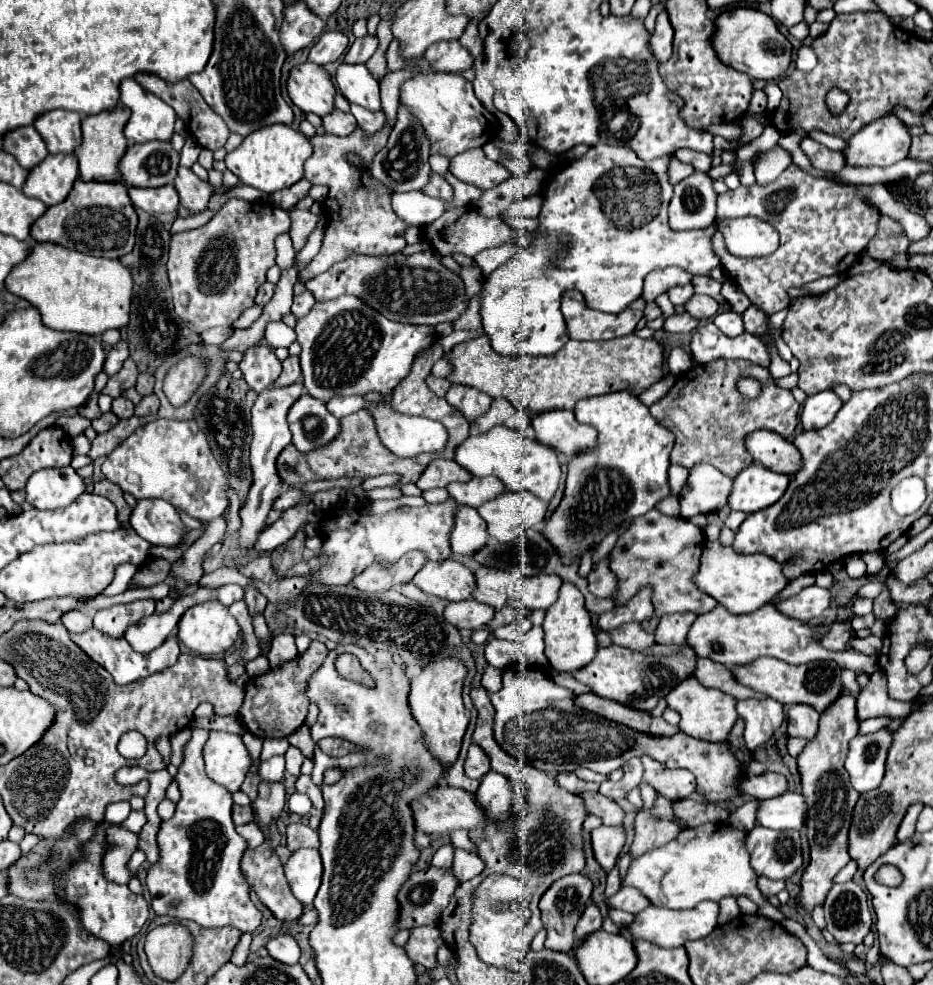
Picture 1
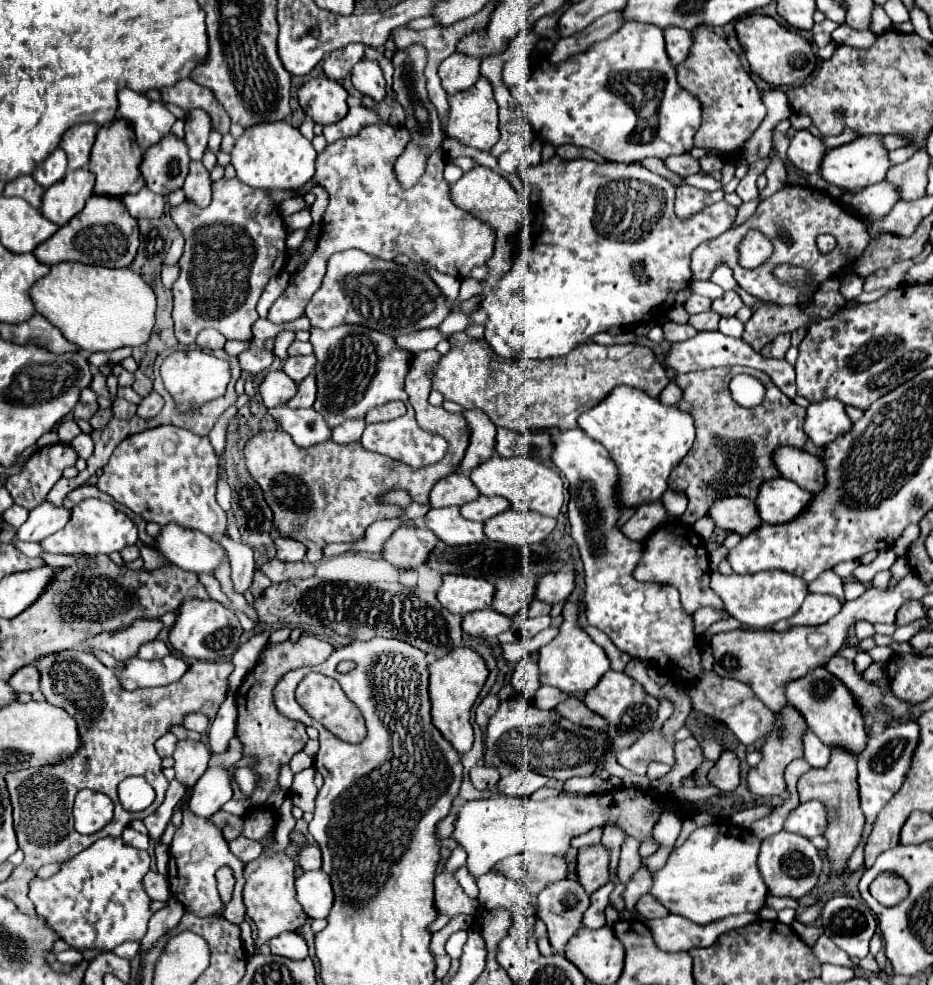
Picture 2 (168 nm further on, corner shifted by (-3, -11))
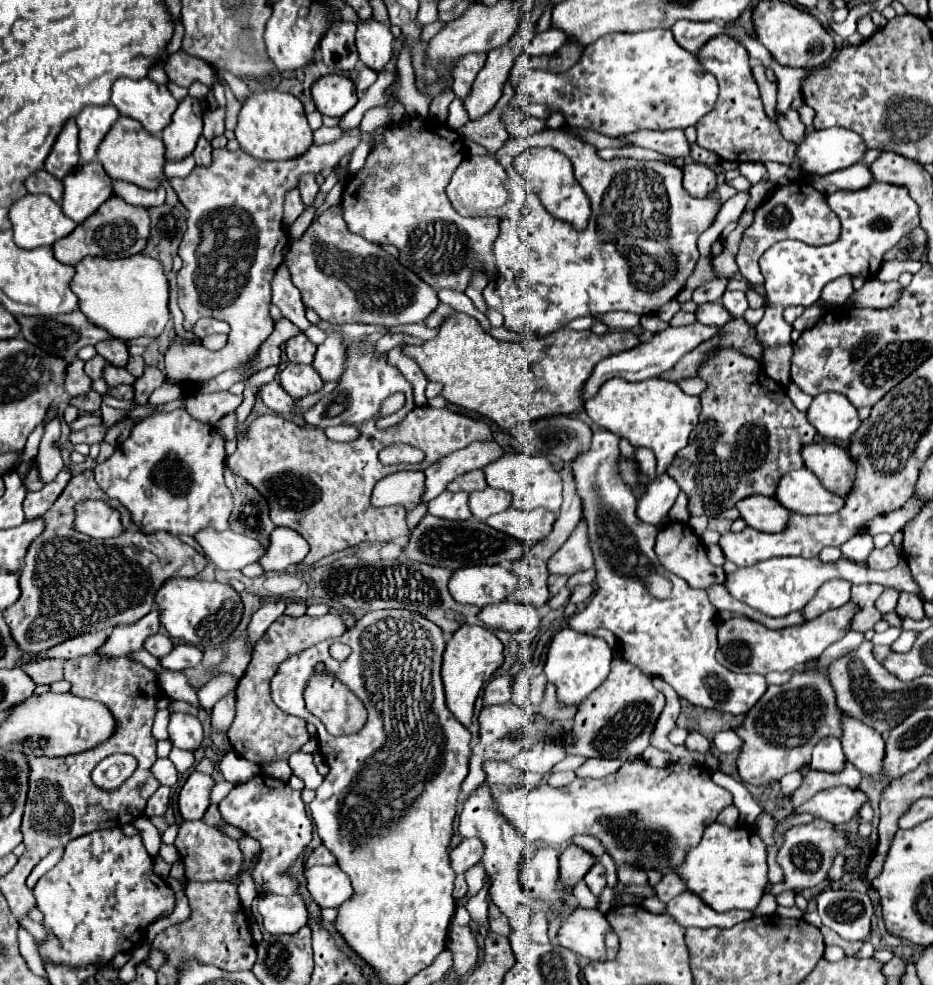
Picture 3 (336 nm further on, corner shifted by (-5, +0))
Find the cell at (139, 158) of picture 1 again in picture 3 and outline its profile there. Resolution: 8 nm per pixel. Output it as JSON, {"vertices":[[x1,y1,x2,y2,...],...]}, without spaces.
{"vertices":[[186,96,170,122,162,130,162,142,166,146,166,162,180,162,192,154,202,134,202,108,196,100]]}

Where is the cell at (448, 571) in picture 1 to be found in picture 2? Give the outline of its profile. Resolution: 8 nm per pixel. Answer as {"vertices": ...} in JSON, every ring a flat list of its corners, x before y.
{"vertices":[[446,575,438,589,438,601,452,613,468,615,478,609,488,609,494,599,494,585,478,577]]}

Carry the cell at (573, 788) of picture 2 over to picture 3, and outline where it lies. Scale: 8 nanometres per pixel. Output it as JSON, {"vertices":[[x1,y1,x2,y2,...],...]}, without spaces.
{"vertices":[[556,772,556,774,552,774,552,776,548,778,548,784,550,784,550,786,566,786,566,784,570,784,574,778,576,778,574,772]]}

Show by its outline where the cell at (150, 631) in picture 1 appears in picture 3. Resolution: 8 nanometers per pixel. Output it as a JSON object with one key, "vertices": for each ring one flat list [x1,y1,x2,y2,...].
{"vertices":[[154,634,154,636,146,638,146,642,144,642,144,650,148,650,156,658,166,656,172,650,172,646,174,646,172,638,164,636,164,634]]}

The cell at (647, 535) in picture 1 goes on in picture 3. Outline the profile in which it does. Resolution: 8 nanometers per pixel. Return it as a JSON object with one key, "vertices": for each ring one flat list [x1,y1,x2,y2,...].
{"vertices":[[668,522,668,524,664,524,660,528,660,532,658,532,658,536,656,536,654,552,656,552,658,560,660,560,660,564,668,572,672,572,678,578,686,580,690,588,702,588,704,590,704,588,708,588,712,584,724,584,724,570,710,564,710,560,706,558,704,542,698,536,694,536,694,530,684,522]]}

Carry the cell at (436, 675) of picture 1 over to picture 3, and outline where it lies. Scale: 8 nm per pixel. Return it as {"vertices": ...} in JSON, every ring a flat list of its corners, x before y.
{"vertices":[[462,626,446,642,446,650,442,656,442,682,446,692,446,706,462,726,470,726,478,692,484,682,494,674,494,670,502,664,502,660,502,642,488,628,482,626]]}

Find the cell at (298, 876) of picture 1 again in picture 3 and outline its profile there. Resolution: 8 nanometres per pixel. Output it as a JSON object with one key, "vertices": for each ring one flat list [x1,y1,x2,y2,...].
{"vertices":[[312,866,304,870,310,898,320,908,338,908,352,894,350,880,338,866]]}

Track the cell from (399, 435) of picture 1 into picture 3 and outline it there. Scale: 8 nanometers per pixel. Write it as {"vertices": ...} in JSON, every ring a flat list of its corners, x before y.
{"vertices":[[348,340,346,342,346,368,344,368,342,376,338,378,338,386,330,394,326,394,316,406,312,406,304,414,304,420,312,426,318,426,318,428,328,428,328,426,338,426,338,424,362,424,364,420,376,416,382,400,386,400,390,394,396,394,396,392,406,394,406,404,396,414,386,416,386,418,378,418,376,428,380,428,380,430,388,430,388,428,398,426,406,418,406,414,414,408,412,386,404,378,404,374,388,362,386,354,376,352,376,344,366,346,360,340]]}

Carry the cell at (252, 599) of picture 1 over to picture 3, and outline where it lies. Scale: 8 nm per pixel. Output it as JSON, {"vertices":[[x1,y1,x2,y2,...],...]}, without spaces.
{"vertices":[[274,528,270,534,270,544,258,564,264,572,286,570,292,564,298,564,308,554,308,542,292,528]]}

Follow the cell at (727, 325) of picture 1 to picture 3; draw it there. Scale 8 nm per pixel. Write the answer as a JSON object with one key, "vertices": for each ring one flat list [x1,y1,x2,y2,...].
{"vertices":[[724,292,722,306,730,312,732,318,740,318,746,312,746,308,748,308,746,294,744,292]]}

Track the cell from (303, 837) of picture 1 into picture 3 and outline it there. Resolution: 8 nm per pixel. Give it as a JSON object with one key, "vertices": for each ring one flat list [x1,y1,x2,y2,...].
{"vertices":[[322,844,318,848,314,848,312,854,306,858,306,868,316,866,316,864,334,864,334,856]]}

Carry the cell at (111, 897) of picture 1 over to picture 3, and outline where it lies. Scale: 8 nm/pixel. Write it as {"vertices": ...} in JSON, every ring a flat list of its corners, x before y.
{"vertices":[[120,828,96,830,78,840,72,840,64,848,64,856,50,872,46,872,34,886,38,910,44,914,44,926,48,940,44,940,42,952,54,964,84,966,96,962,110,962,118,952,132,952,142,940,146,928,160,916,170,914,174,908,174,892,166,880,160,880,152,870,152,856,144,848,140,836,126,836]]}

